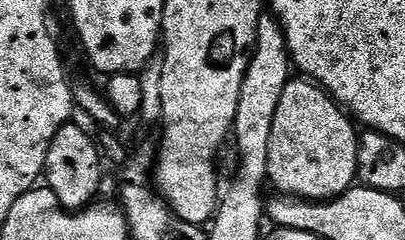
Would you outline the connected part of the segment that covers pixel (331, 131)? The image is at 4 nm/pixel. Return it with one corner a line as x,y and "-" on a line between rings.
291,78
284,86
284,94
280,94
276,118
272,118
272,139
268,142
266,171
269,183
275,184
282,191
279,193
286,198
325,202
342,196
356,184
359,135
355,121
330,93
309,78

